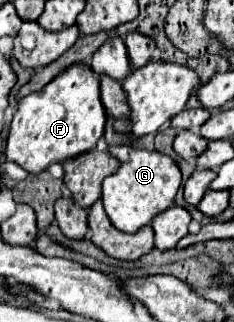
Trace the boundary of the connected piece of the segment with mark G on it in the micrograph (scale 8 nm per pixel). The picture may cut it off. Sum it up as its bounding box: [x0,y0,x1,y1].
[103,148,181,232]

